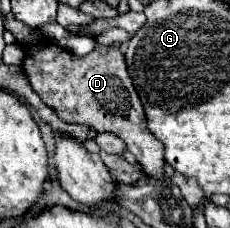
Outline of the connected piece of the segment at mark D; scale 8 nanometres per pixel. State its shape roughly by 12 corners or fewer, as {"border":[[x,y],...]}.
{"border":[[40,41],[22,67],[62,121],[120,137],[166,177],[124,55]]}

